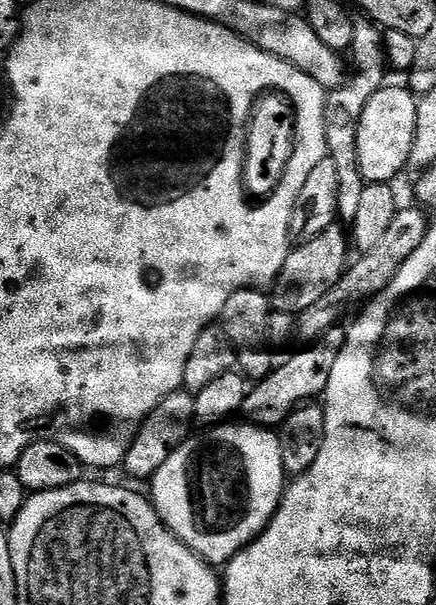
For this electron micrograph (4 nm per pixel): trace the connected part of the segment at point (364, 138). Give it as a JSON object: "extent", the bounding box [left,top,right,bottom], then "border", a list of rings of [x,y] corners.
{"extent":[356,84,419,185],"border":[[[387,84],[368,99],[364,115],[360,115],[360,131],[356,131],[356,155],[360,175],[371,185],[397,182],[402,172],[407,172],[412,143],[416,135],[416,115],[419,98],[409,88]]]}

